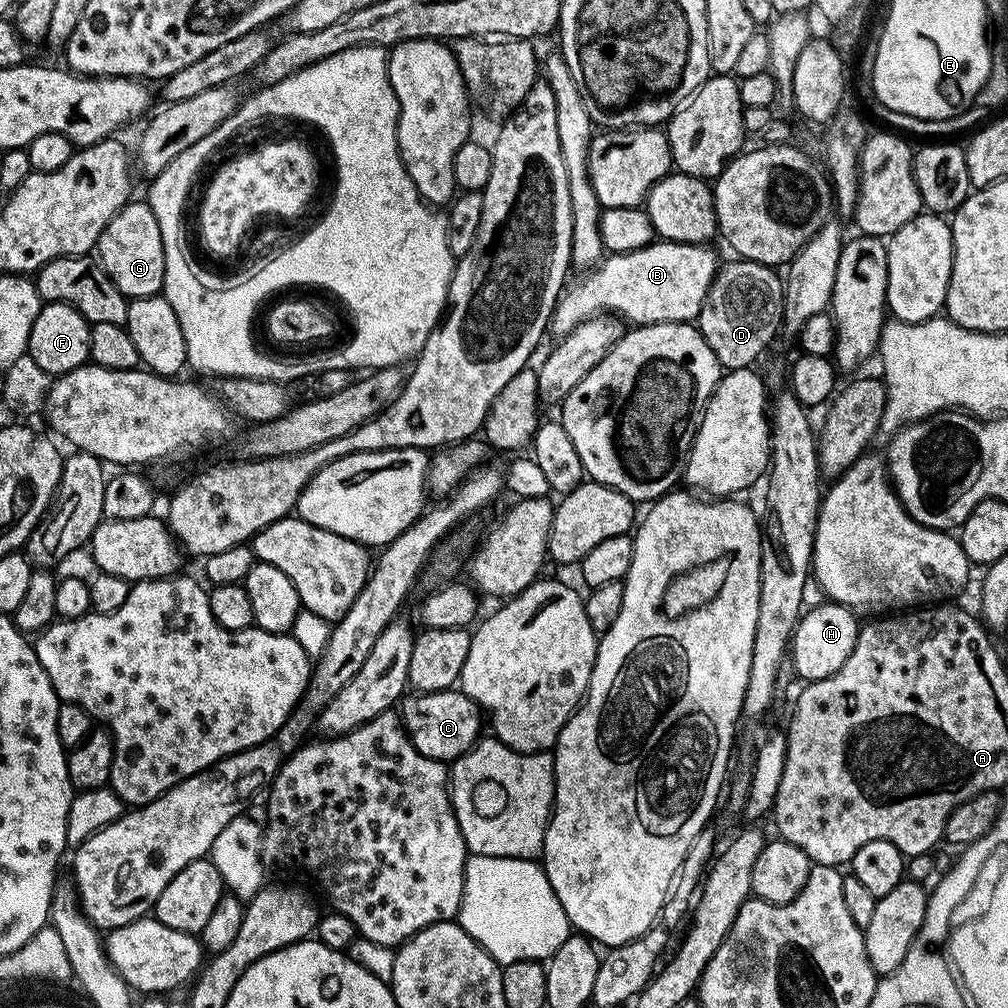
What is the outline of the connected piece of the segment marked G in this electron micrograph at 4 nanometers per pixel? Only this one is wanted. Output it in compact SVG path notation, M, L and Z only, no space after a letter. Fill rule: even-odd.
M129 202L114 213L96 239L94 256L104 273L124 296L155 296L164 287L162 230L147 203Z

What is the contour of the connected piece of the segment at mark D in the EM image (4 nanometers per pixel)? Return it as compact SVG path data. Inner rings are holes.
M732 258L729 264L721 263L716 269L716 277L708 287L706 298L700 307L698 327L704 341L714 350L721 369L752 368L755 360L772 344L772 339L782 328L784 319L784 286L781 277L776 277L777 269L753 260Z

